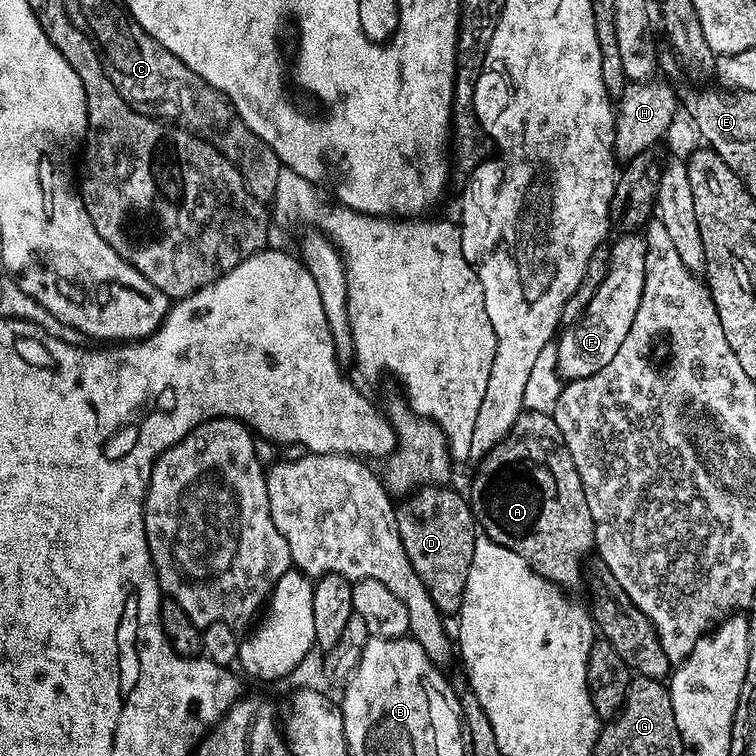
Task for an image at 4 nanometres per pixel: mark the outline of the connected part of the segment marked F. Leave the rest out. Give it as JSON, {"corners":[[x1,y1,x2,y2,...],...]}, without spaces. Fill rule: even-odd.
{"corners":[[623,233,620,236,609,247,606,278,589,297,582,316,568,328,566,326,557,337,557,370,565,381,592,377,598,370,608,366,633,326,642,298,642,287,645,286,645,256,648,247,639,233]]}

